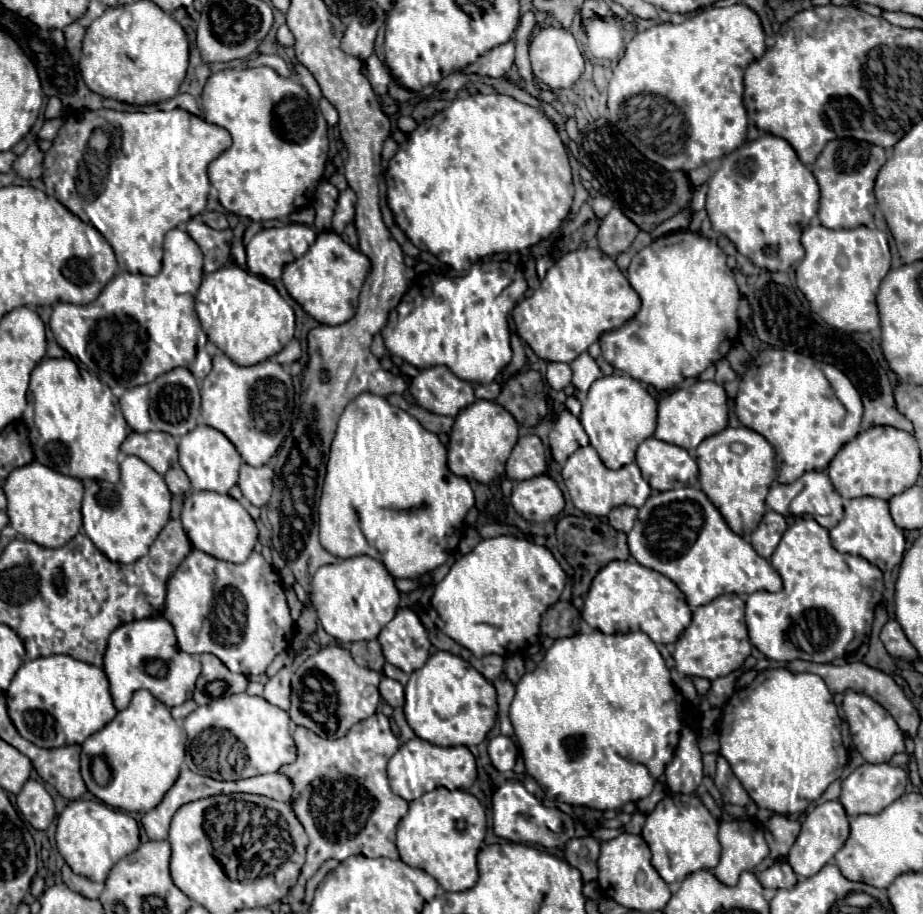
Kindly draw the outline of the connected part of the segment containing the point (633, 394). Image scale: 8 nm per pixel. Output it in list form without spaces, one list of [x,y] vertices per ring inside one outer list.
[[[626,374],[602,376],[590,386],[588,398],[582,402],[580,422],[590,436],[592,448],[608,468],[618,470],[634,462],[638,444],[650,438],[656,430],[656,406],[656,398],[648,394],[638,380]]]

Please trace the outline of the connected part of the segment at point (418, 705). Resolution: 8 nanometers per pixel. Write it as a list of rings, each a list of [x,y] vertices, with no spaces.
[[[434,652],[428,662],[410,674],[405,686],[404,716],[418,738],[436,746],[474,746],[480,744],[497,720],[496,688],[466,660],[452,652]]]

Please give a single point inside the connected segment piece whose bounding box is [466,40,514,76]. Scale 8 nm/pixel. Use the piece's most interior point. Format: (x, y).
(497, 62)

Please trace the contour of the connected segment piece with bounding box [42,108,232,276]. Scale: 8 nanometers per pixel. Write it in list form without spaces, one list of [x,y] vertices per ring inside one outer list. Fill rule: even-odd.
[[[174,108],[170,112],[118,112],[118,110],[88,110],[88,112],[72,112],[64,118],[62,128],[58,130],[52,146],[44,154],[44,172],[42,180],[46,186],[46,194],[62,202],[68,210],[72,210],[78,218],[86,220],[108,240],[112,246],[116,260],[122,270],[138,272],[146,276],[156,276],[162,268],[162,238],[168,230],[176,228],[182,222],[188,222],[196,214],[204,212],[206,198],[210,190],[208,182],[208,164],[218,158],[226,148],[230,148],[232,138],[228,130],[210,124],[182,108]],[[114,126],[120,130],[122,152],[112,152],[112,168],[106,168],[106,160],[94,160],[92,156],[84,156],[88,140],[96,128]],[[84,184],[84,194],[80,194],[78,186]]]

